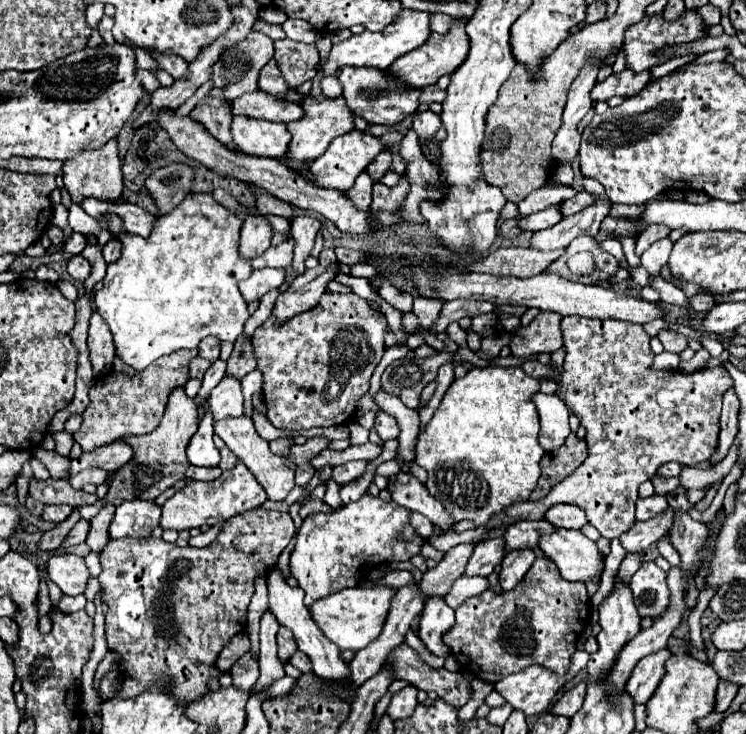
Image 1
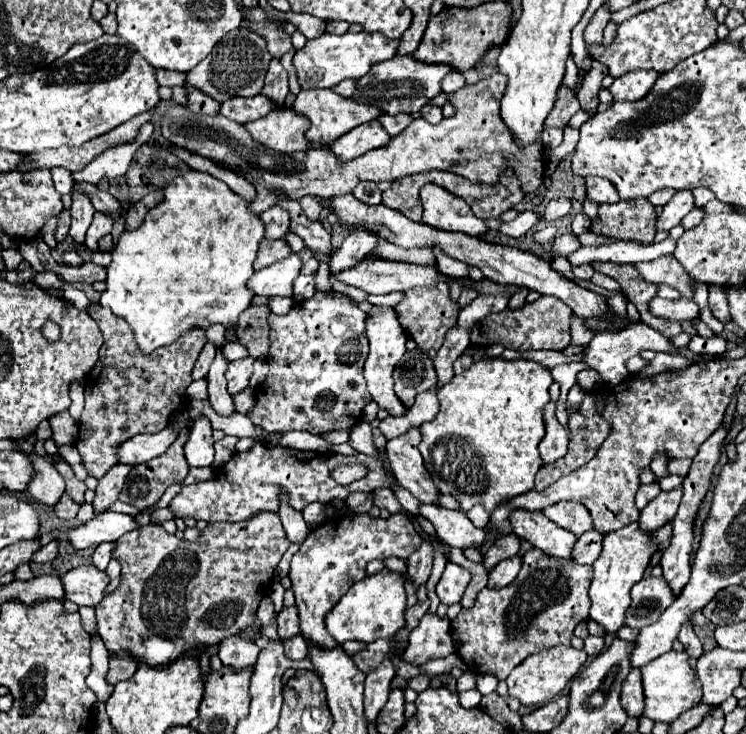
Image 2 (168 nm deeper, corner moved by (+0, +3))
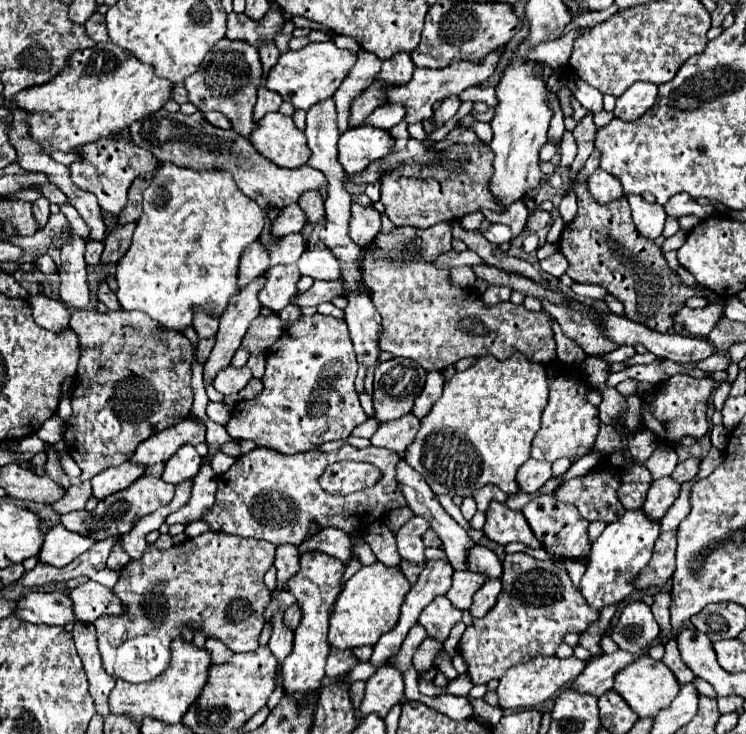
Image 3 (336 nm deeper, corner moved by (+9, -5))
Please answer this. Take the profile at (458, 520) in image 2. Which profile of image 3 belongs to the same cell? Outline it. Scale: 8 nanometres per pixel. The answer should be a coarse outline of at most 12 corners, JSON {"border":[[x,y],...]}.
{"border":[[475,544],[467,568],[487,578],[501,576],[501,562],[489,548]]}

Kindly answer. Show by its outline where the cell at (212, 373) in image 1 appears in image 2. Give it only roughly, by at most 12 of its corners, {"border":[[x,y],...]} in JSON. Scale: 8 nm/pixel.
{"border":[[206,418],[190,428],[188,466],[212,466],[212,428]]}

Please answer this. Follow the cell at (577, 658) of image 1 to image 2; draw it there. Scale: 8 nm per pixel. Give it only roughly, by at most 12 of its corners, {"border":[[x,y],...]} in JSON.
{"border":[[554,646],[526,658],[506,678],[524,706],[564,690],[586,652]]}

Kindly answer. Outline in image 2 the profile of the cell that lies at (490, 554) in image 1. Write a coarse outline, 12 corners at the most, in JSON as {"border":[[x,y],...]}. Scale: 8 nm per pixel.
{"border":[[448,562],[436,586],[446,606],[458,604],[470,580],[468,570]]}

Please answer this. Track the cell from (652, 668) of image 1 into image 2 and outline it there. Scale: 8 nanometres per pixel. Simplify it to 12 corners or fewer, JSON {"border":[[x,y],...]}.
{"border":[[638,668],[622,684],[620,702],[630,718],[642,716],[644,692]]}

